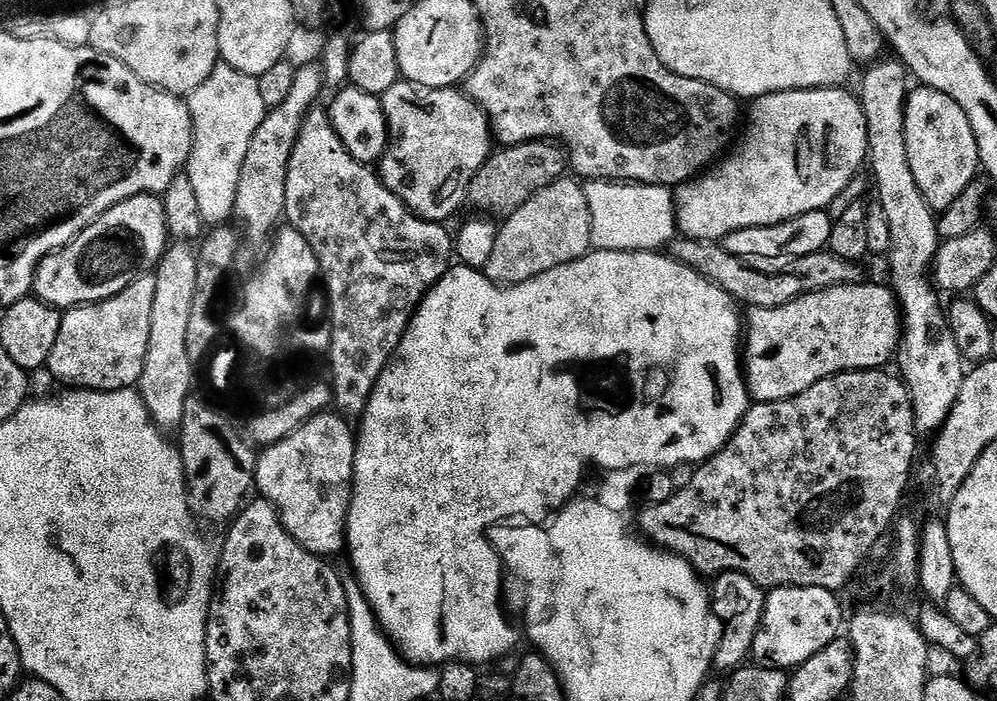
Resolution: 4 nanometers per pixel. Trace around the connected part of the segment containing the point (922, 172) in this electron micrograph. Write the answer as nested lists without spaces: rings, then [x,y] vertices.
[[[927,86],[917,89],[907,100],[905,114],[906,150],[910,170],[913,171],[914,181],[925,202],[931,209],[943,214],[955,206],[968,188],[977,183],[976,172],[981,171],[978,142],[958,102]]]

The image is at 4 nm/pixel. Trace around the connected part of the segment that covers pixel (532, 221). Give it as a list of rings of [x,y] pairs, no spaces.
[[[563,178],[548,184],[530,198],[526,206],[516,208],[500,232],[500,245],[494,251],[490,271],[496,280],[520,284],[543,272],[552,272],[563,264],[572,264],[587,254],[592,242],[592,215],[588,192],[575,184],[575,179]]]

